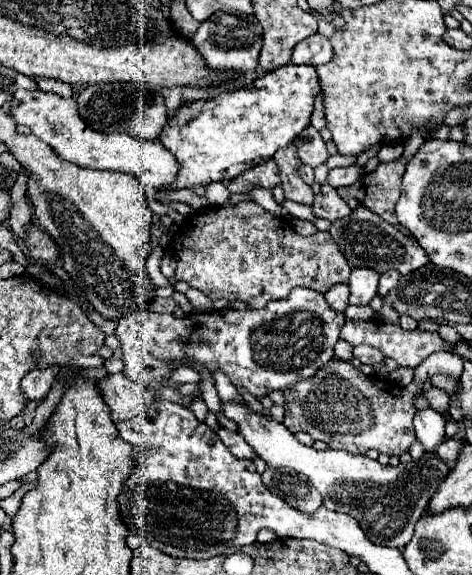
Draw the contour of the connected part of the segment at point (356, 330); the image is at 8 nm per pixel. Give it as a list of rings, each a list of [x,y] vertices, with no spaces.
[[[347,320],[343,330],[341,330],[341,338],[347,340],[351,346],[359,346],[359,344],[369,344],[377,350],[381,350],[387,358],[393,358],[401,368],[415,368],[415,364],[419,364],[419,360],[425,360],[429,354],[433,352],[451,352],[455,354],[455,344],[443,340],[437,332],[425,332],[425,330],[403,330],[399,324],[383,324],[379,320]]]

